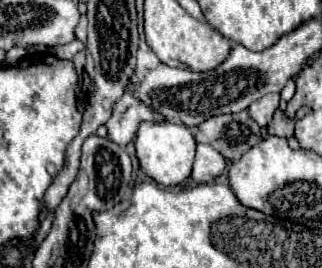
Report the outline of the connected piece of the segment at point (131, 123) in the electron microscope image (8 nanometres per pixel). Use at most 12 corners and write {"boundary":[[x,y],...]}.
{"boundary":[[126,90],[106,122],[108,138],[120,148],[136,138],[140,122],[160,114],[140,106]]}

